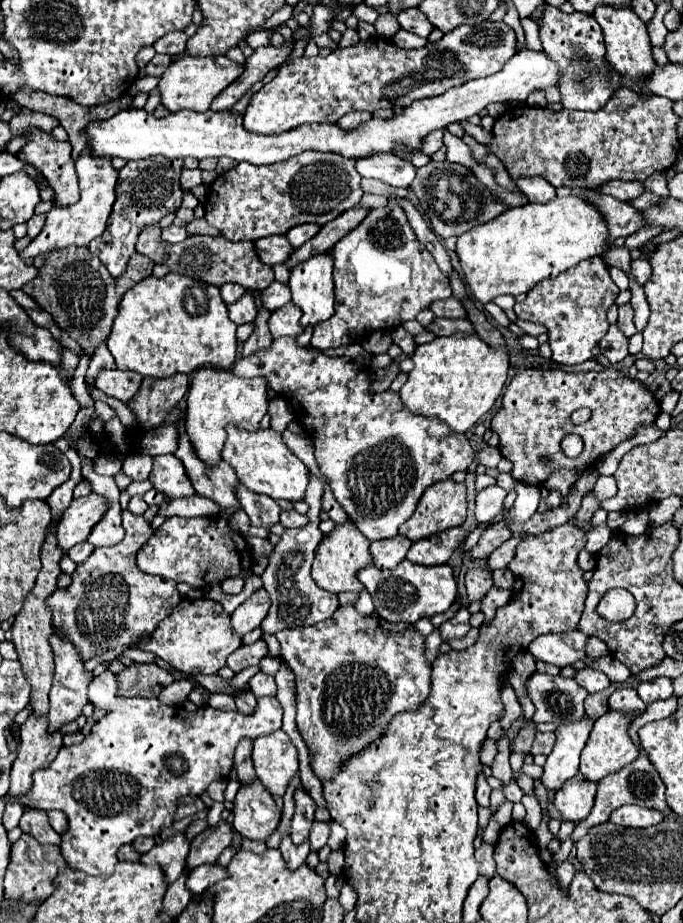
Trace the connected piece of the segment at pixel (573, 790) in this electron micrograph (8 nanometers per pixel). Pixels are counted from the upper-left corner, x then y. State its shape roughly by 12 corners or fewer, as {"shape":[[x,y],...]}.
{"shape":[[581,774],[553,796],[565,820],[583,820],[593,808],[597,784]]}

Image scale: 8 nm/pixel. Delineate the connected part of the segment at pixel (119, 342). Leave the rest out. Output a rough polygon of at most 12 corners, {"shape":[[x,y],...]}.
{"shape":[[179,274],[125,292],[117,368],[231,370],[237,324],[219,288]]}

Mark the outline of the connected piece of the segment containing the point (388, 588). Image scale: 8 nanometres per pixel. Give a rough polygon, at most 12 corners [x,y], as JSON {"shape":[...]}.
{"shape":[[449,564],[363,568],[359,580],[389,622],[415,624],[457,598]]}

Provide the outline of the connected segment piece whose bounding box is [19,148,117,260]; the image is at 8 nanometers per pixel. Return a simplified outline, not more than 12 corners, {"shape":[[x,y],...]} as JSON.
{"shape":[[111,158],[75,162],[81,200],[47,214],[21,250],[35,258],[89,246],[107,228],[117,170]]}

